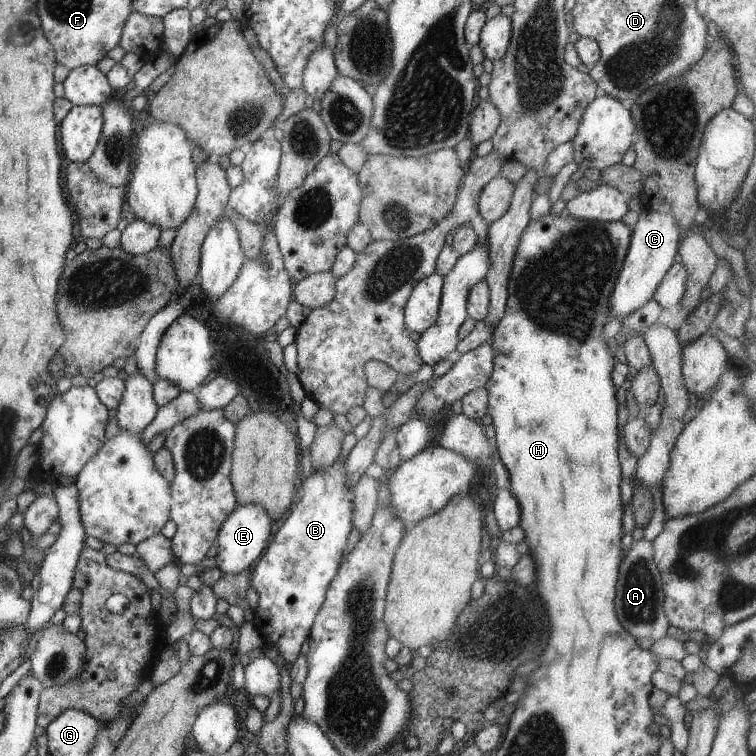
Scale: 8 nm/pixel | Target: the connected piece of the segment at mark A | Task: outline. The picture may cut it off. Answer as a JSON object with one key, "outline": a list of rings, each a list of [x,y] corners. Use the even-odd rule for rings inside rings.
{"outline":[[[645,539],[633,540],[629,550],[622,555],[615,581],[614,611],[619,624],[636,638],[659,640],[666,635],[668,622],[663,608],[660,574],[653,564],[653,546]]]}

